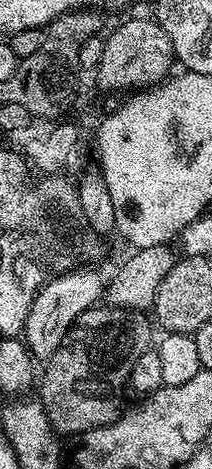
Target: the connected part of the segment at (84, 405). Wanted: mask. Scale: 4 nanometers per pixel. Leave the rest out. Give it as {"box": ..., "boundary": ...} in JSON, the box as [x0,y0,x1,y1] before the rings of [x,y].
{"box":[40,305,151,437],"boundary":[[[95,305],[80,313],[79,317],[68,329],[66,336],[60,341],[59,348],[45,360],[46,372],[41,372],[42,395],[40,402],[46,410],[48,421],[54,426],[59,436],[74,435],[81,437],[85,431],[97,427],[106,427],[114,423],[124,414],[122,407],[122,390],[127,390],[132,365],[140,358],[140,353],[151,350],[150,323],[151,320],[140,311],[130,311],[126,307]]]}

